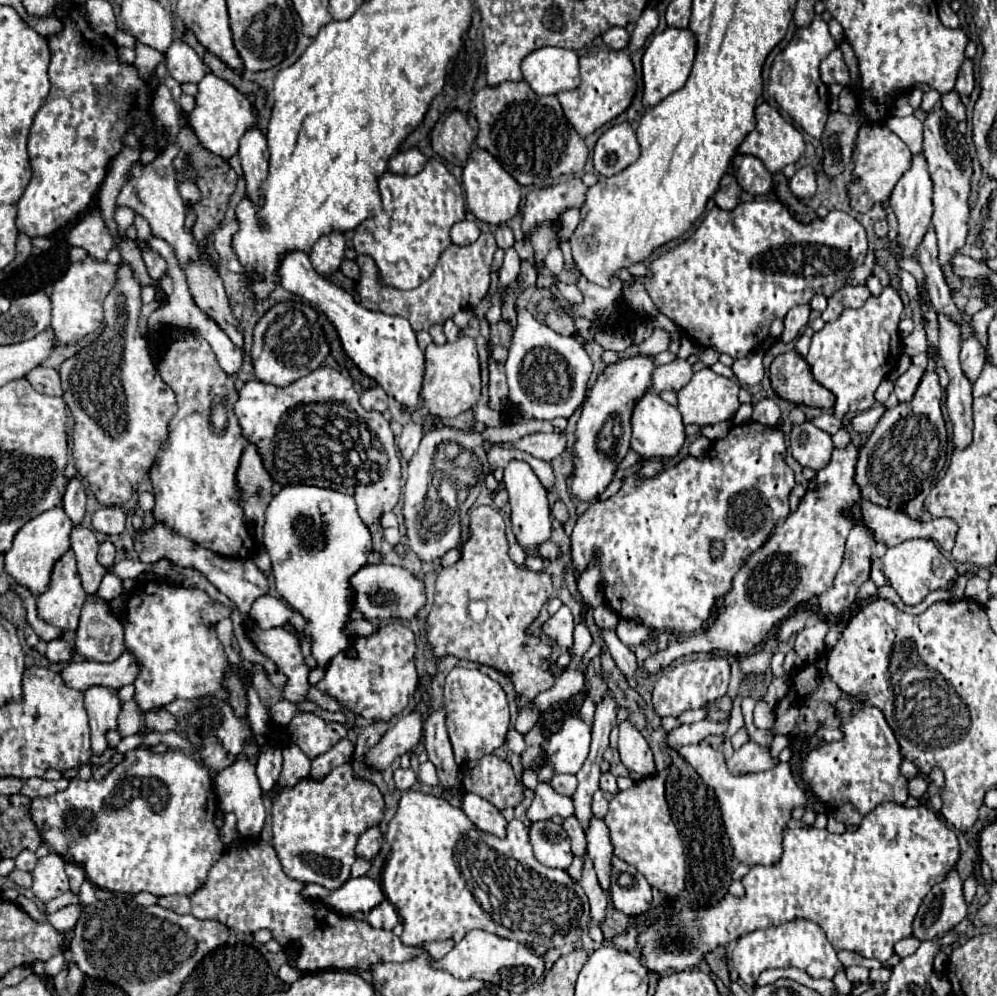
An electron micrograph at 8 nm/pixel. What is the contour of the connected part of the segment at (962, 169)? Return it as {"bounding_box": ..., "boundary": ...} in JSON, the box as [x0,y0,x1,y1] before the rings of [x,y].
{"bounding_box":[924,106,972,290],"boundary":[[[936,106],[926,114],[924,120],[924,156],[928,162],[928,172],[934,184],[934,216],[932,226],[938,236],[938,248],[940,248],[940,266],[944,270],[946,282],[950,290],[960,288],[960,278],[952,272],[950,258],[964,246],[966,234],[968,234],[968,194],[970,194],[970,176],[972,176],[972,158],[968,156],[968,144],[964,136],[958,132],[956,120],[942,108]]]}

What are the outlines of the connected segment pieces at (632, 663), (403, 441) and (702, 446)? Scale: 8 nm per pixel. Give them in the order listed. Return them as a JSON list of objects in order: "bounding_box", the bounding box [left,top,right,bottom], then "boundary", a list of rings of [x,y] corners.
[{"bounding_box":[600,630,638,678],"boundary":[[[600,630],[600,634],[602,634],[602,638],[606,640],[608,652],[612,654],[612,658],[614,658],[616,666],[620,668],[620,672],[622,672],[624,676],[628,676],[628,678],[634,676],[634,672],[638,670],[634,652],[632,652],[626,644],[622,644],[622,642],[618,640],[618,636],[616,636],[614,630]]]},{"bounding_box":[398,422,424,462],"boundary":[[[416,422],[404,426],[404,430],[402,430],[400,438],[398,438],[398,450],[402,454],[402,460],[408,462],[414,456],[414,452],[418,450],[418,444],[422,440],[422,434],[424,432],[422,432],[422,428]]]},{"bounding_box":[688,436,710,458],"boundary":[[[698,436],[694,442],[690,442],[688,452],[690,452],[692,456],[696,456],[696,458],[702,458],[702,456],[706,454],[708,446],[710,446],[710,440],[708,440],[706,436]]]}]

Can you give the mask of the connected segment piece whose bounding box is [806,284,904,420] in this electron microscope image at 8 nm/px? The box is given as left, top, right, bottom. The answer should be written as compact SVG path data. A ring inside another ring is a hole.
M890 284L882 288L880 296L870 296L862 308L842 310L836 322L828 322L820 332L814 332L806 362L810 364L814 380L836 396L836 418L842 420L846 414L856 414L876 404L874 392L878 384L902 356L902 338L898 334L902 310L904 304L898 288Z

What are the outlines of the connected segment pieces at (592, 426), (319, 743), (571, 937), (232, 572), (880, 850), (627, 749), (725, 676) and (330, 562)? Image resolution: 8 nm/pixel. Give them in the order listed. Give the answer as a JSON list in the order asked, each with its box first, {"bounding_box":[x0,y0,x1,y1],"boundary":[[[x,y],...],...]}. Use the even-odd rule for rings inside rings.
[{"bounding_box":[572,356,654,502],"boundary":[[[634,356],[614,366],[606,366],[592,386],[588,402],[584,404],[580,420],[576,422],[576,440],[572,446],[572,494],[578,500],[588,502],[592,498],[598,498],[614,480],[618,464],[630,450],[630,416],[634,402],[650,388],[652,372],[654,364],[650,358]]]},{"bounding_box":[288,712,348,760],"boundary":[[[312,712],[296,714],[296,718],[292,718],[292,722],[288,724],[288,732],[310,760],[328,752],[348,734],[342,724],[324,722],[318,714]]]},{"bounding_box":[382,792,590,954],"boundary":[[[404,792],[396,816],[388,824],[386,840],[392,848],[390,860],[382,874],[386,898],[402,916],[402,942],[420,946],[424,942],[454,940],[460,942],[472,928],[496,934],[500,938],[524,942],[536,954],[546,954],[550,948],[562,948],[576,942],[590,924],[590,904],[576,880],[570,880],[566,870],[556,870],[540,864],[534,858],[528,826],[518,818],[508,820],[506,836],[496,838],[470,824],[468,816],[448,804],[446,798],[434,798],[424,792]]]},{"bounding_box":[136,524,268,618],"boundary":[[[154,524],[152,530],[140,530],[136,534],[136,552],[140,554],[140,560],[142,562],[158,562],[160,558],[170,558],[174,560],[176,564],[180,566],[192,566],[196,570],[200,570],[222,594],[226,594],[240,610],[242,618],[248,616],[248,610],[252,606],[252,602],[266,594],[268,590],[268,582],[266,582],[266,576],[256,568],[256,564],[252,560],[242,560],[242,558],[226,558],[226,556],[220,556],[220,554],[214,554],[206,548],[200,548],[196,544],[192,544],[190,540],[174,534],[168,526],[164,524]]]},{"bounding_box":[638,802,960,976],"boundary":[[[884,802],[866,814],[854,832],[844,834],[832,834],[814,826],[788,826],[784,830],[784,854],[780,862],[774,866],[752,866],[742,878],[746,888],[742,898],[726,894],[716,906],[710,908],[684,904],[680,912],[654,920],[654,924],[638,936],[638,944],[642,946],[640,956],[644,966],[660,976],[668,972],[682,972],[694,968],[706,952],[714,950],[716,946],[726,946],[730,940],[736,940],[752,930],[780,926],[796,918],[804,918],[816,922],[826,932],[826,938],[834,950],[852,950],[864,958],[886,962],[894,954],[894,944],[910,936],[902,932],[910,932],[912,920],[924,896],[936,882],[942,882],[948,872],[956,868],[958,858],[960,844],[956,834],[926,806],[906,808],[896,802]]]},{"bounding_box":[620,720,656,776],"boundary":[[[626,720],[620,724],[620,758],[628,770],[634,770],[640,776],[652,776],[656,772],[652,750],[644,736]]]},{"bounding_box":[652,658,730,716],"boundary":[[[706,658],[706,660],[688,660],[672,666],[662,674],[652,690],[654,714],[664,716],[680,716],[686,710],[704,708],[710,702],[722,698],[728,690],[730,682],[730,662],[726,658]]]},{"bounding_box":[262,486,372,668],"boundary":[[[288,486],[272,498],[266,510],[262,542],[272,560],[272,574],[278,594],[288,602],[288,606],[302,614],[304,636],[312,640],[312,656],[316,658],[320,668],[326,668],[340,652],[346,652],[348,658],[356,658],[356,636],[346,632],[350,614],[354,612],[352,586],[348,578],[368,564],[368,554],[372,552],[372,536],[368,526],[358,516],[352,496],[314,486],[308,488],[308,492],[314,492],[314,498],[322,498],[322,502],[328,502],[328,508],[318,510],[312,518],[316,518],[316,524],[322,526],[324,536],[332,540],[332,548],[304,548],[302,542],[298,542],[298,534],[290,524],[296,520],[298,514],[296,506],[288,510]]]}]

